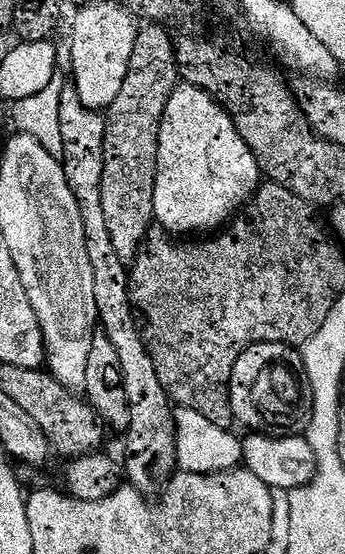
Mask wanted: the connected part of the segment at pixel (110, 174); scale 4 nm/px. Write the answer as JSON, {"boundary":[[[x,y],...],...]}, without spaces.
{"boundary":[[[147,24],[147,26],[138,31],[135,35],[135,47],[133,48],[133,56],[129,60],[129,72],[125,76],[125,84],[121,84],[121,92],[117,95],[117,100],[113,100],[113,104],[107,107],[105,117],[107,127],[105,128],[105,156],[103,157],[103,175],[101,176],[101,209],[105,211],[105,225],[109,228],[109,236],[113,240],[113,249],[117,252],[117,256],[125,264],[134,262],[136,255],[139,254],[139,248],[147,239],[147,233],[153,228],[155,222],[155,209],[153,208],[153,192],[155,191],[155,177],[157,176],[157,152],[159,151],[159,129],[161,128],[161,120],[165,112],[165,104],[169,104],[169,96],[175,91],[176,86],[180,85],[181,79],[179,69],[177,68],[177,60],[175,59],[175,42],[165,31],[162,25]]]}

